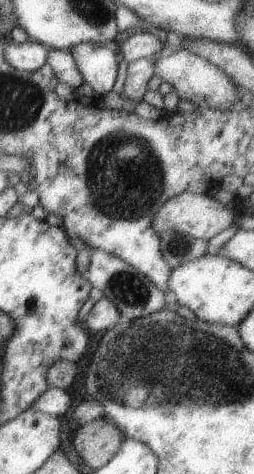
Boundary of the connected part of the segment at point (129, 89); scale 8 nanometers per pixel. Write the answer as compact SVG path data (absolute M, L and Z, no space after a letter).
M162 52L150 56L150 58L140 58L129 63L127 76L121 92L124 98L132 102L140 103L147 93L147 84L150 78L154 76L154 64L160 60Z

